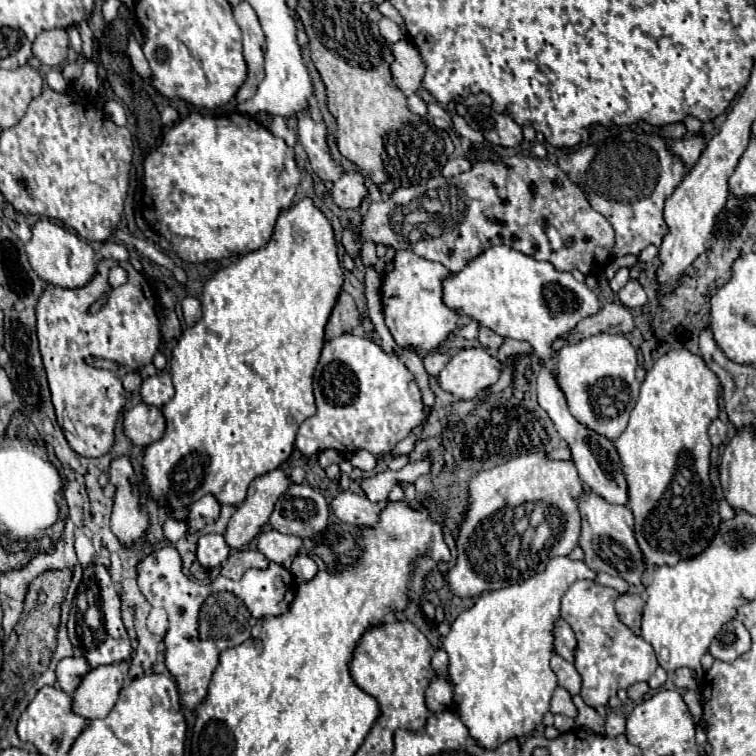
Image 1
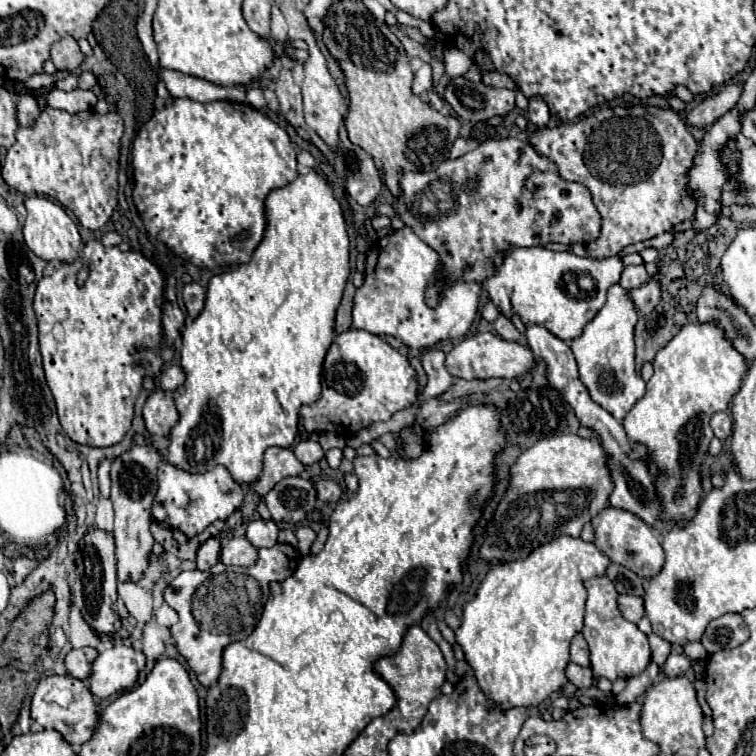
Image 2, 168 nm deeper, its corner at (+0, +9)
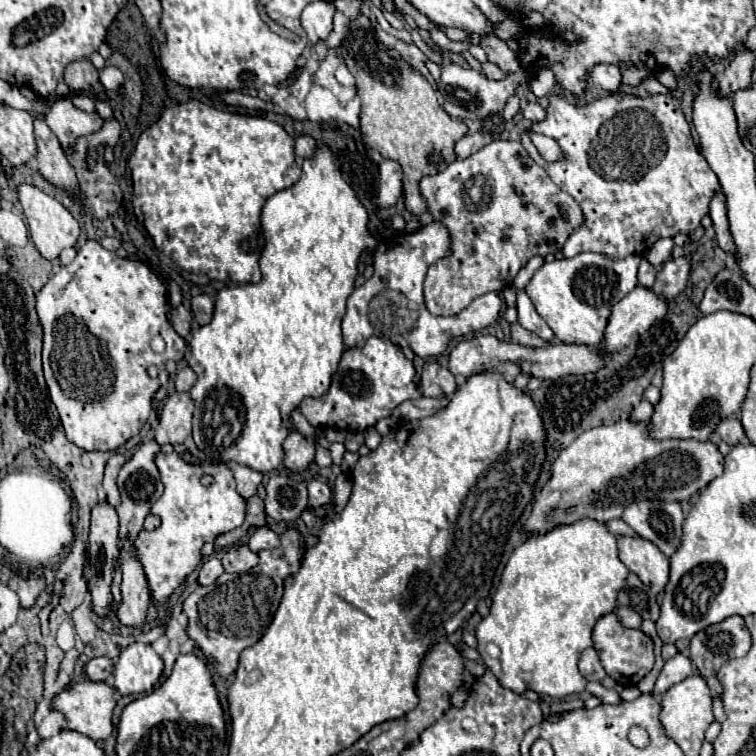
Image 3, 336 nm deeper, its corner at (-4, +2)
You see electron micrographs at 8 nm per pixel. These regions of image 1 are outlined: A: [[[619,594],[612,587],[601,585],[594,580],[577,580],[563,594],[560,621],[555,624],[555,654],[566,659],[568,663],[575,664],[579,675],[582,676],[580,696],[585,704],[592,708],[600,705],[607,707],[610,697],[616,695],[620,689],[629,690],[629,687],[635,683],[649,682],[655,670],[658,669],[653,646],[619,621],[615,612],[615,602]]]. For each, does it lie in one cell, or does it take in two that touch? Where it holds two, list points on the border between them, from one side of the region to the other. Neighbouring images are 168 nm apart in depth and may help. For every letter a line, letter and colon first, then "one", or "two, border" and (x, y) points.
A: two, border (560, 619), (574, 633), (576, 640), (574, 662)

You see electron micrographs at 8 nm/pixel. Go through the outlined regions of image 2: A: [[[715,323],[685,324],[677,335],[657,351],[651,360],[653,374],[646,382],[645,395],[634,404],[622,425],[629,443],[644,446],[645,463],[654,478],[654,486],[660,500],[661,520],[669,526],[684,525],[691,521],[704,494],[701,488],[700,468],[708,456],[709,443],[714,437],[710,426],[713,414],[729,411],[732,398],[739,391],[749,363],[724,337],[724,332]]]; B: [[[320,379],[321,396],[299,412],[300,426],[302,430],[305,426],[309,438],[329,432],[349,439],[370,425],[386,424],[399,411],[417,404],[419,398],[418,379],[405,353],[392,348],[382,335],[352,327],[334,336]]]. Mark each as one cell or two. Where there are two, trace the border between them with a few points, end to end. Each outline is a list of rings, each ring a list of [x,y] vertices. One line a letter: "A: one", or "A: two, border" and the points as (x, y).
A: one
B: one

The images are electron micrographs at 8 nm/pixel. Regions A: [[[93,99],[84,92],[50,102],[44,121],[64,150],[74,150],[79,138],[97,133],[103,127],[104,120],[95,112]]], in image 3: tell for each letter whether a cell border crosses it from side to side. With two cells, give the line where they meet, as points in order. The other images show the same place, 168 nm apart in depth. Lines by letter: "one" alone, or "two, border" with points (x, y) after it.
A: two, border (71, 96), (71, 102), (77, 108), (85, 112), (95, 112)

